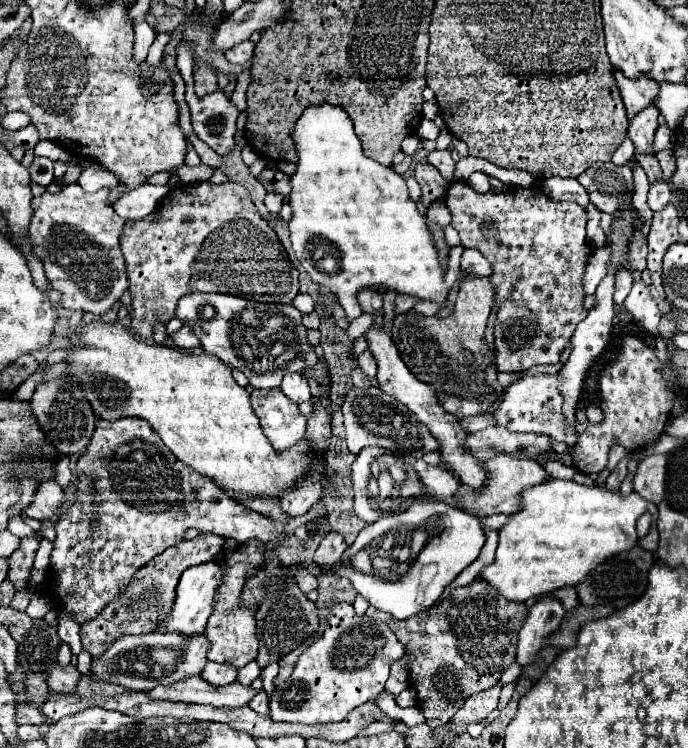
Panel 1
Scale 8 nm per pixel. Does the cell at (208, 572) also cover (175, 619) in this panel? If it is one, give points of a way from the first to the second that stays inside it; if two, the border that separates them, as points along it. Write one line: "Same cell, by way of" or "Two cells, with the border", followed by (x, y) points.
Same cell, by way of (194, 590)

